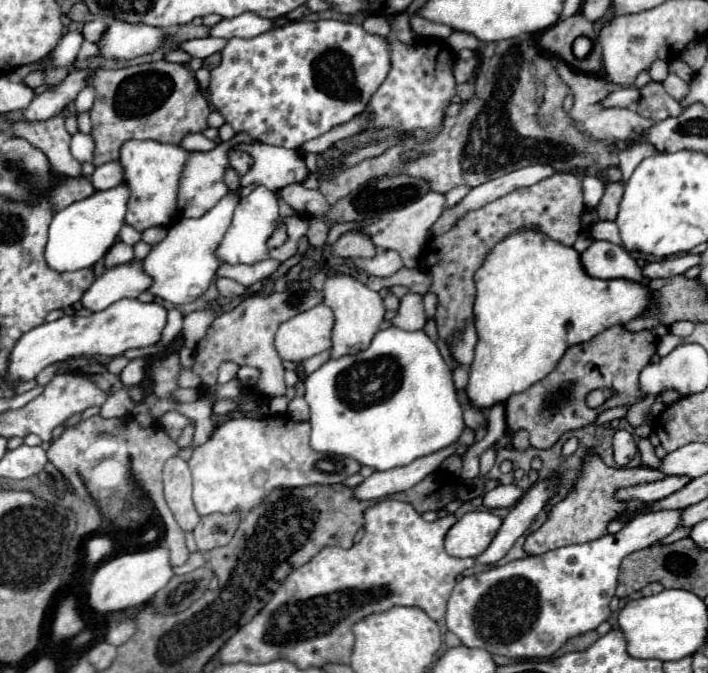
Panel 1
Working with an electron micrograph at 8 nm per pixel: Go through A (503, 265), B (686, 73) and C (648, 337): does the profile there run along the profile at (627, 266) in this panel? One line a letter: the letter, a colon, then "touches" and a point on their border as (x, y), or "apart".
A: touches (605, 279)
B: apart
C: apart

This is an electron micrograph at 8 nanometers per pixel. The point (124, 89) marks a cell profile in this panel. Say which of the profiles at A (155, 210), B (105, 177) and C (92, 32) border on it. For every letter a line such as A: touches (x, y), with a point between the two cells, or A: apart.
A: touches (144, 139)
B: touches (106, 163)
C: apart

